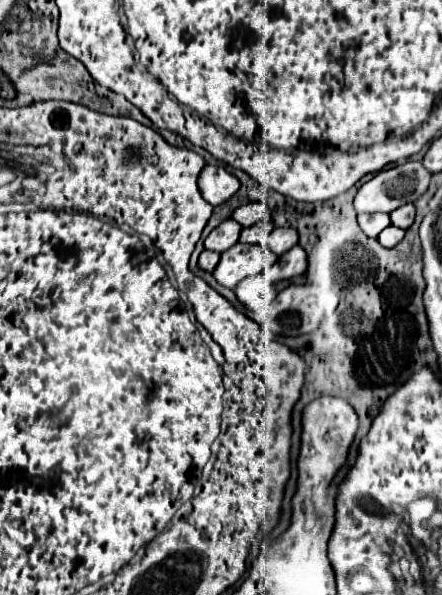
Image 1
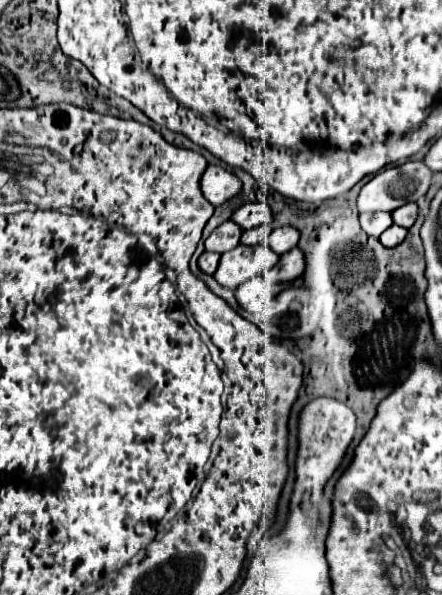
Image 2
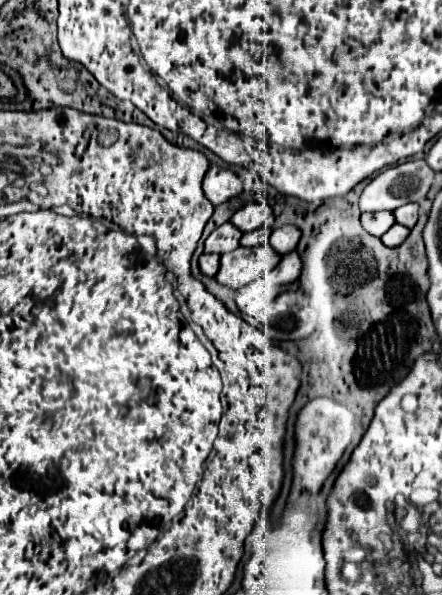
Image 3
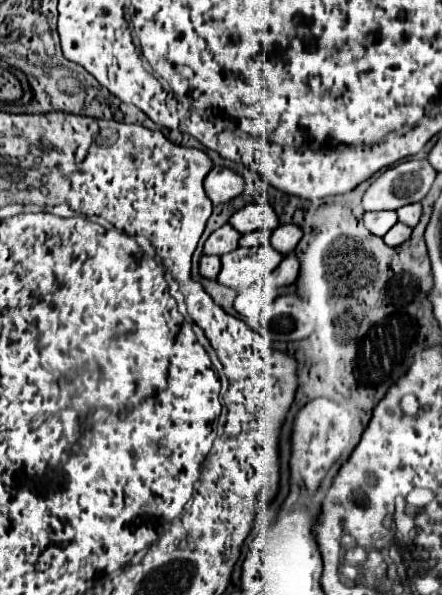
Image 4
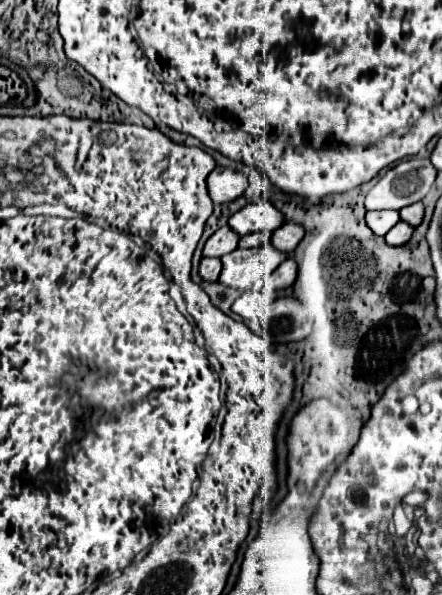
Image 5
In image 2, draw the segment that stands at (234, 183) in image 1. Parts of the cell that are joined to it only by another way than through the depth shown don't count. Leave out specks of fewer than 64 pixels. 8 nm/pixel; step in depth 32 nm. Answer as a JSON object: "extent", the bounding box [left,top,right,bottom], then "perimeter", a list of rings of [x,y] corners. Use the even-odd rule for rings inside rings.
{"extent":[202,166,242,204],"perimeter":[[[208,166],[202,176],[202,192],[204,196],[214,204],[224,204],[232,196],[236,196],[242,190],[242,182],[236,174],[220,168],[220,166]]]}

